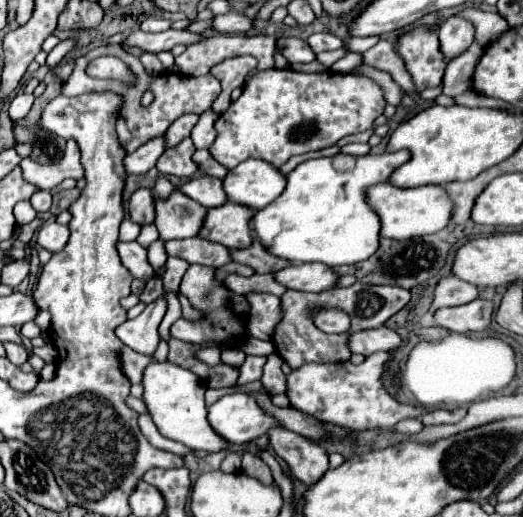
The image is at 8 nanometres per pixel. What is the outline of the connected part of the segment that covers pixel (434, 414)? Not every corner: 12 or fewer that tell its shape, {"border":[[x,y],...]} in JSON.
{"border":[[465,407],[447,411],[435,409],[421,417],[423,425],[457,423],[465,417]]}

